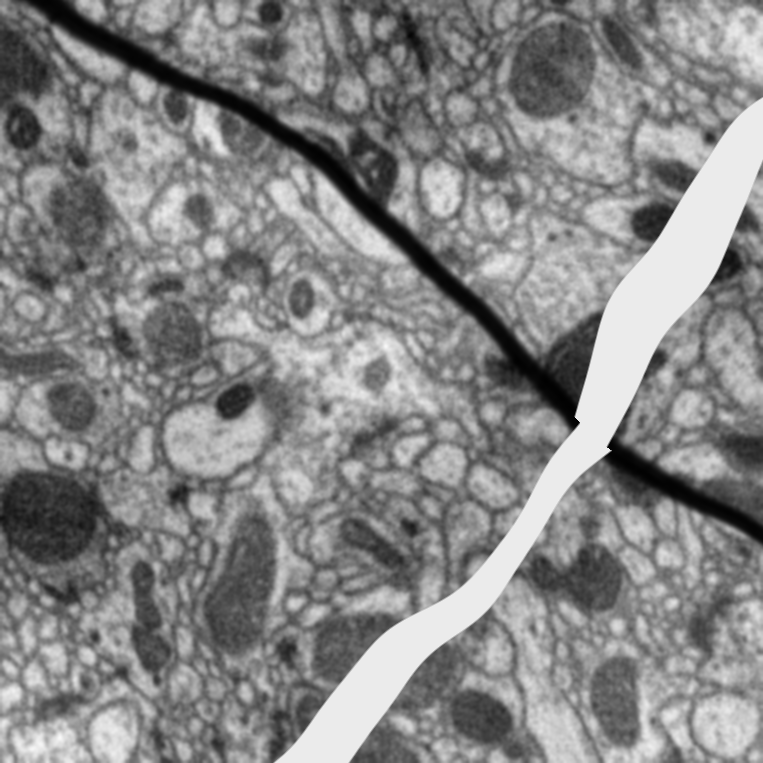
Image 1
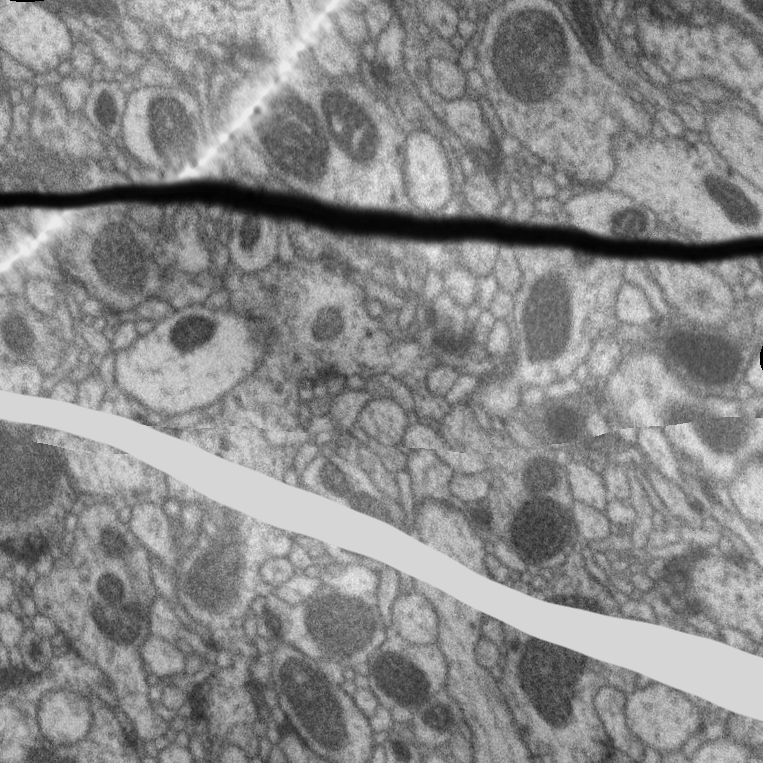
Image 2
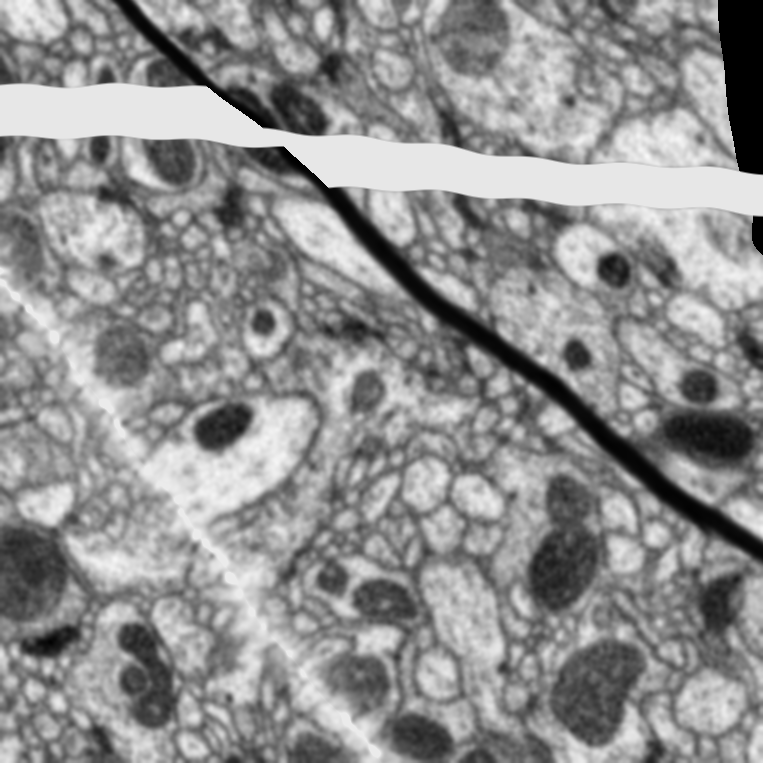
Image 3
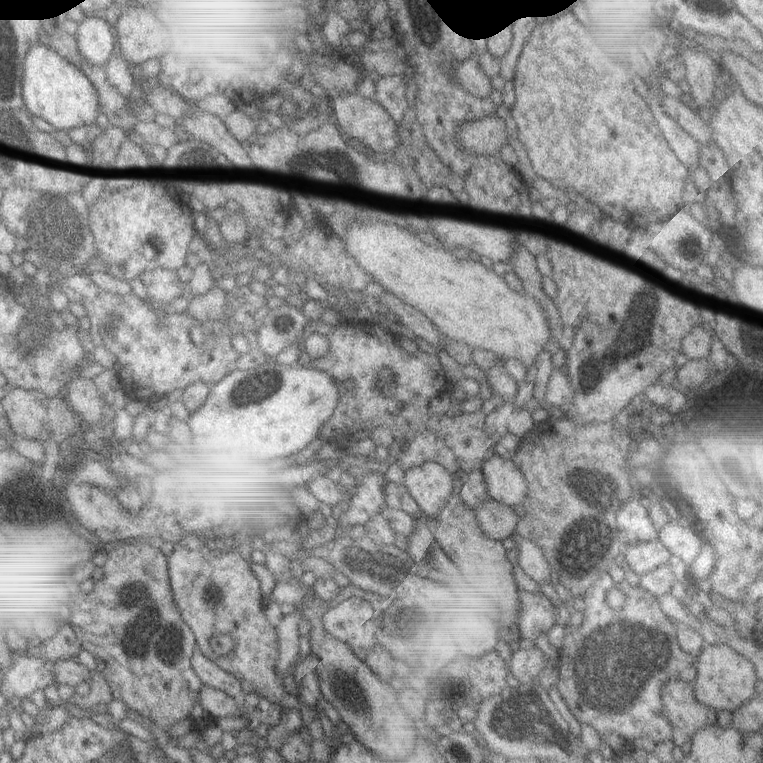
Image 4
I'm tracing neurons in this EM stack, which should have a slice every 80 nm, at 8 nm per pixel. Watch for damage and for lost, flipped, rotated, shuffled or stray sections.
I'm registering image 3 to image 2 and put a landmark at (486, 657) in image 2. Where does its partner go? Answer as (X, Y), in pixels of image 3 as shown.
(521, 697)

